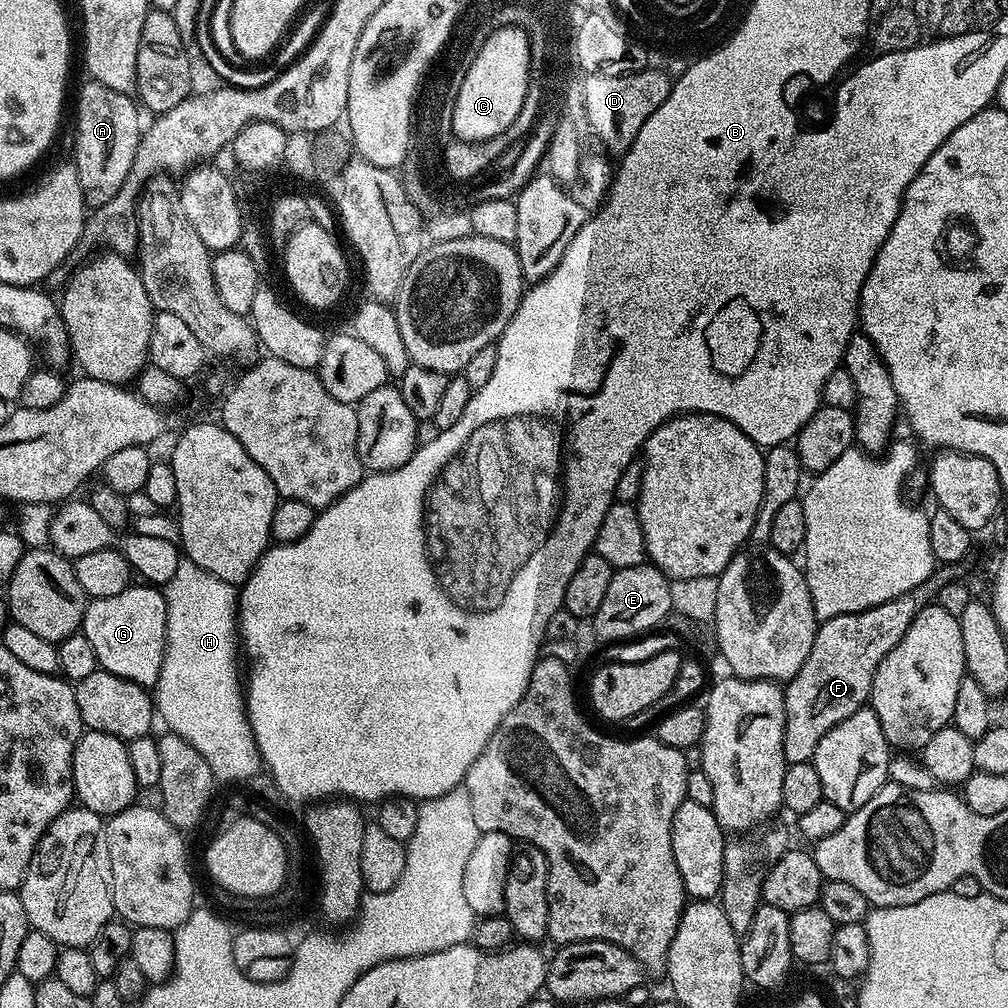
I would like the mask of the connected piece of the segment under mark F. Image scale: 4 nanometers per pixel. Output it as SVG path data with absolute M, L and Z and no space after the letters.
M937 571L932 579L927 580L922 586L890 602L854 614L835 616L823 621L817 627L814 646L810 646L810 654L806 654L806 662L802 662L802 670L798 670L798 674L792 680L787 681L784 688L784 759L788 764L809 763L813 754L818 750L818 742L822 742L826 733L834 730L838 722L850 718L850 714L854 714L859 708L869 703L874 674L882 658L886 658L886 654L890 654L890 650L894 650L894 646L902 642L902 634L910 630L910 622L914 622L918 613L937 599L940 589L950 579L949 573L946 574L943 571Z

